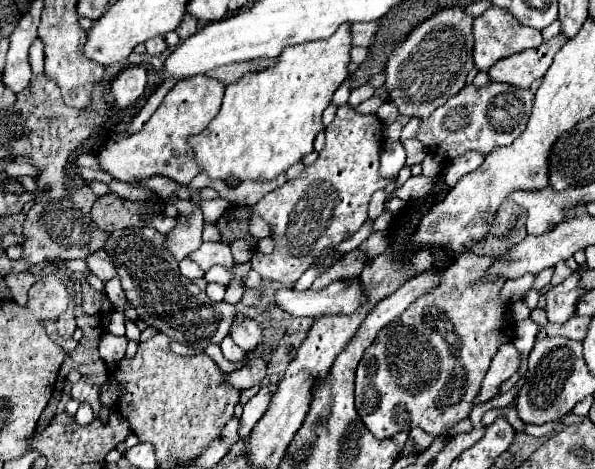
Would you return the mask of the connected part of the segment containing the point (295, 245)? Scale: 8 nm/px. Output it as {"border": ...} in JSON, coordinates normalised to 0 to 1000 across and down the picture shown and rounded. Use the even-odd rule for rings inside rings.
{"border":[[[576,222],[560,260],[546,273],[546,290],[550,307],[523,354],[513,354],[496,384],[482,384],[472,401],[459,405],[425,439],[425,456],[455,478],[462,512],[459,542],[445,546],[429,537],[422,550],[422,567],[439,593],[469,606],[499,601],[543,529],[566,525],[610,482],[627,409],[644,405],[661,388],[661,380],[644,380],[637,371],[644,260],[634,243],[603,243],[587,222]]]}

